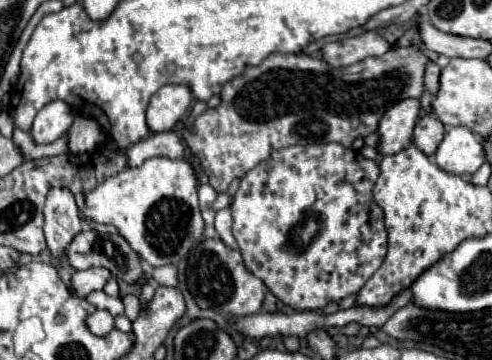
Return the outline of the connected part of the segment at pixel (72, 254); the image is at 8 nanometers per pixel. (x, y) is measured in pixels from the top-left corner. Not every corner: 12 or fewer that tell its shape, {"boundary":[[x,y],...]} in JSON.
{"boundary":[[81,230],[65,250],[75,270],[103,266],[143,282],[137,252],[119,234]]}

